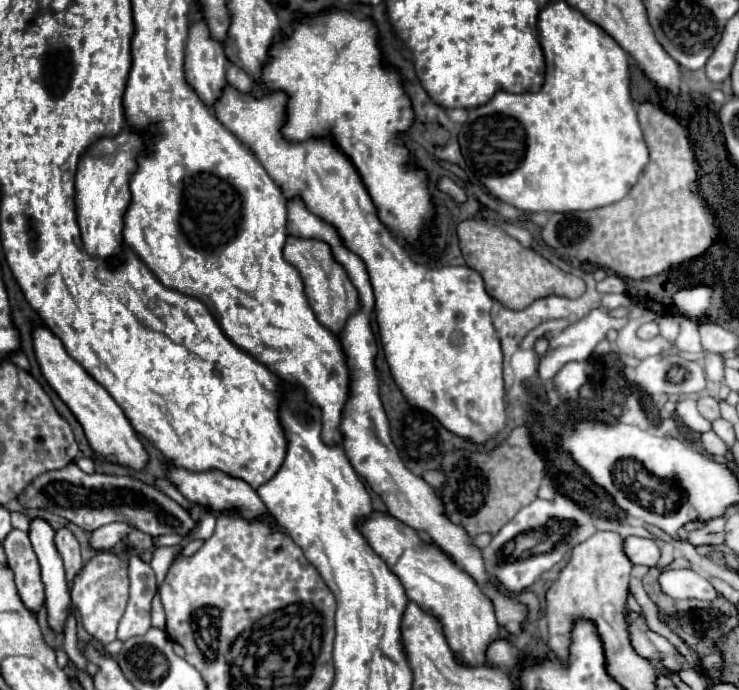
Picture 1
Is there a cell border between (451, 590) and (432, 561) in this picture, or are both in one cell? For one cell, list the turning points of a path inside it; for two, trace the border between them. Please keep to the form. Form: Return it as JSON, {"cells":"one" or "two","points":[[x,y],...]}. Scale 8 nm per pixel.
{"cells":"one","points":[[440,578]]}

